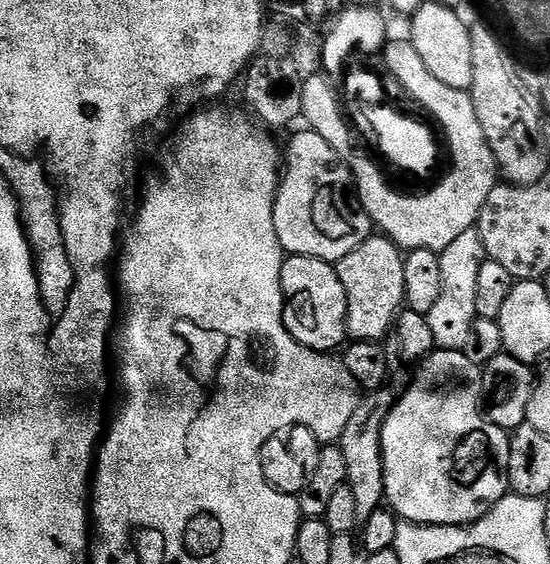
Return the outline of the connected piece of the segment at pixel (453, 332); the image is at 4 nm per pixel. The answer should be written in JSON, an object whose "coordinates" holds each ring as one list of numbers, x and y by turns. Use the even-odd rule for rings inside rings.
{"coordinates":[[477,229,465,230,463,236,458,236,454,242,447,244,447,248,440,251,440,255,443,292,439,292,439,300,427,317,431,324,431,332,435,335,435,347,464,351,471,333,471,324,477,319,475,284,479,280,479,268,487,261,483,240]]}

